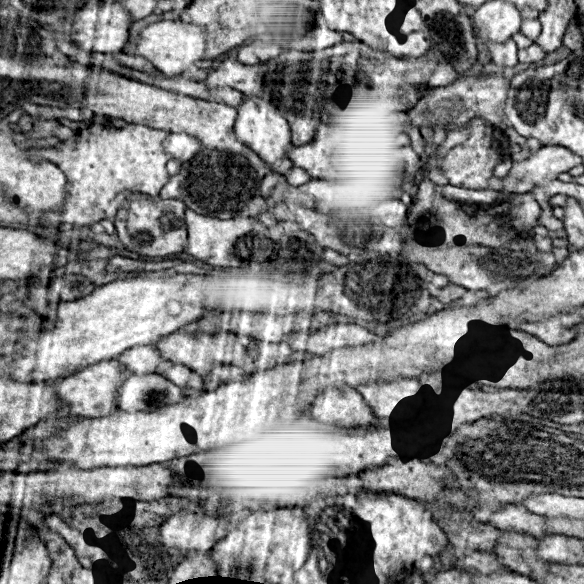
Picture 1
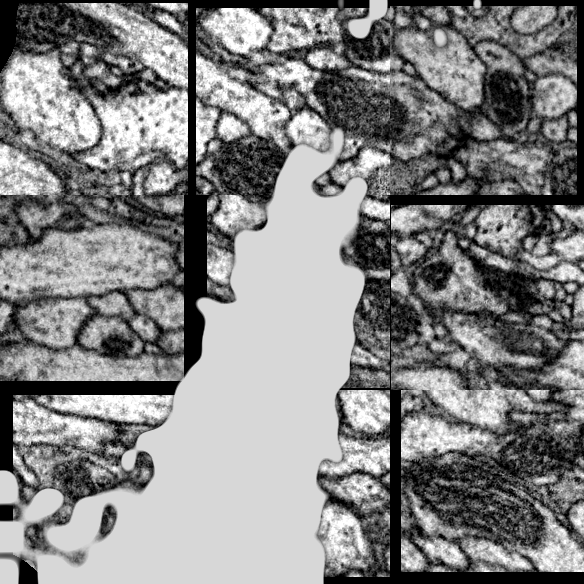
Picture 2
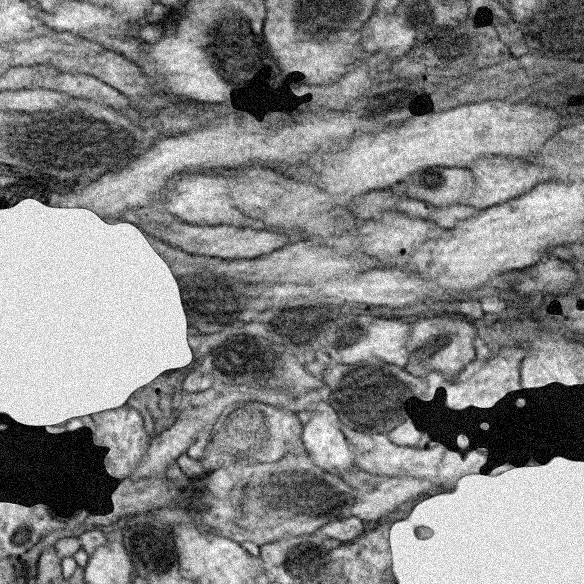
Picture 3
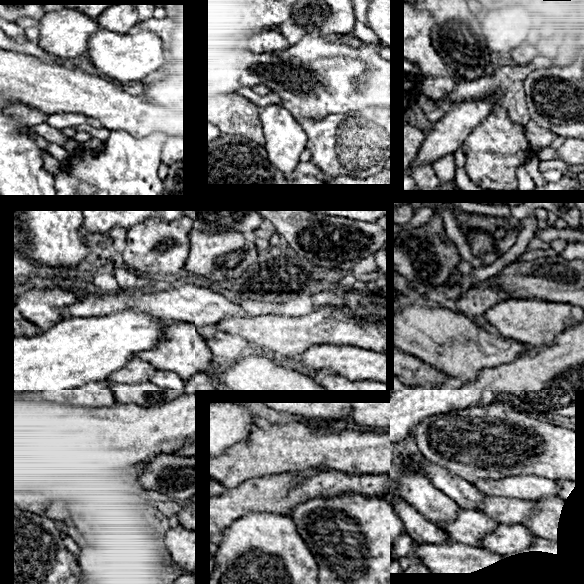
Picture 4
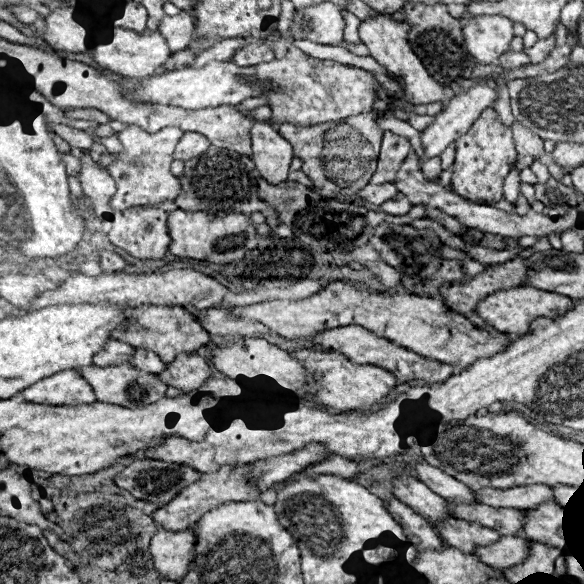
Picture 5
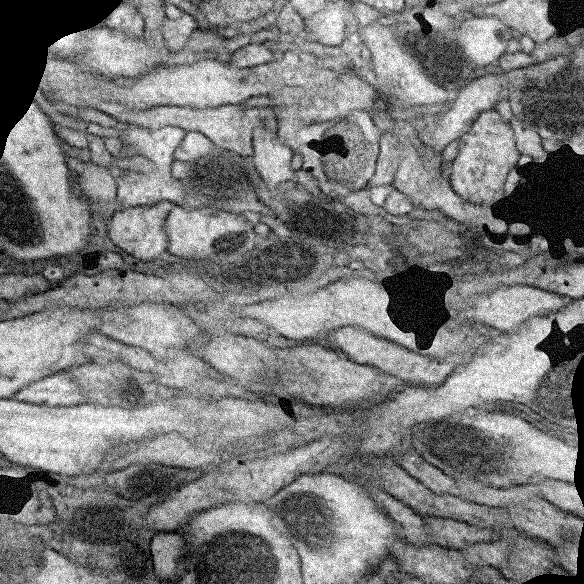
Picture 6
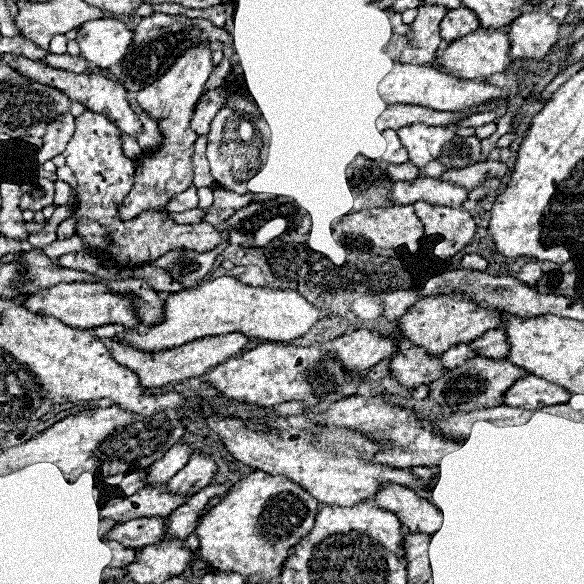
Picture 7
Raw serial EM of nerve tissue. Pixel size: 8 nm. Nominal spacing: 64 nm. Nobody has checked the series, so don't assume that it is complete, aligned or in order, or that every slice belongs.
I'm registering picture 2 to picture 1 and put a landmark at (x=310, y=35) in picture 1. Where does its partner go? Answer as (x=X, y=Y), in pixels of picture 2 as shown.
(x=382, y=57)

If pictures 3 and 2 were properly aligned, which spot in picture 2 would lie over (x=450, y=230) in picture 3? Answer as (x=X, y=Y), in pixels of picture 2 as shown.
(x=110, y=289)

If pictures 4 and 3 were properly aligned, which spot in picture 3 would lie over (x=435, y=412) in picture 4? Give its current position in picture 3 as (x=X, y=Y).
(x=132, y=170)

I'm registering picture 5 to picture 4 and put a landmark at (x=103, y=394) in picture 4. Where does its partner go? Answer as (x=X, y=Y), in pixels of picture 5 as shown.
(x=89, y=395)

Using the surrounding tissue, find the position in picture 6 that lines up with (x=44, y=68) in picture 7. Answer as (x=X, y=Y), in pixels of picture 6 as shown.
(x=539, y=68)

